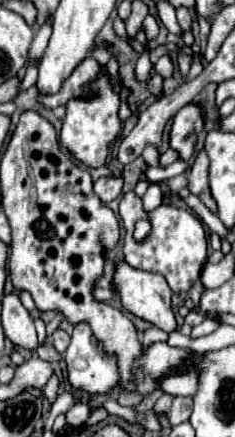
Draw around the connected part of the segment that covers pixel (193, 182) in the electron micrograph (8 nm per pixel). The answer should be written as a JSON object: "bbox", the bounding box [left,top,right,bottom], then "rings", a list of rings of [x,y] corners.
{"bbox":[188,152,218,214],"rings":[[[200,152],[196,162],[190,168],[190,178],[188,178],[188,188],[192,194],[198,194],[198,198],[206,204],[206,208],[214,214],[218,214],[218,206],[216,200],[210,194],[210,186],[208,186],[208,156],[206,152]]]}

